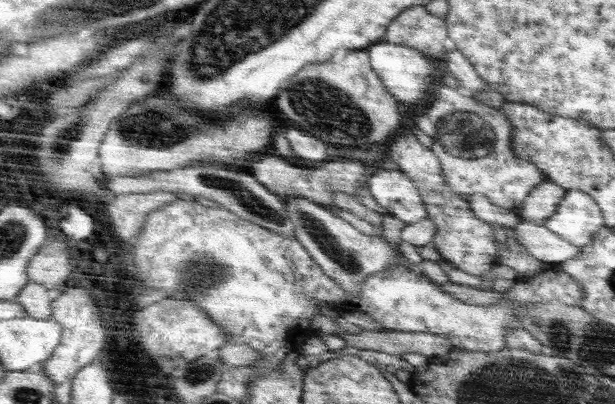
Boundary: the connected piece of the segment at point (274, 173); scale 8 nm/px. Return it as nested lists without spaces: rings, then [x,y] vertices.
[[[266,156],[266,158],[260,158],[260,160],[252,162],[248,170],[260,184],[263,184],[268,191],[278,195],[280,198],[306,197],[334,211],[336,207],[332,191],[336,189],[356,198],[356,187],[362,181],[366,165],[356,160],[330,161],[328,164],[324,164],[322,168],[316,168],[316,170],[302,170],[298,166],[298,162],[292,164],[292,162],[276,158],[276,156]]]

